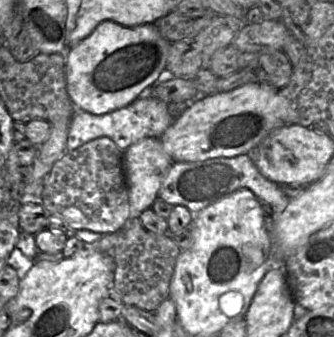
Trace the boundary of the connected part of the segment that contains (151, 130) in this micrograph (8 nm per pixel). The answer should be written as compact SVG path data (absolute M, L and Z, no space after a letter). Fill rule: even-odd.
M139 97L126 107L102 115L77 110L70 124L66 148L73 151L94 139L107 137L125 151L144 138L160 138L174 121L168 112L168 104L156 97Z

